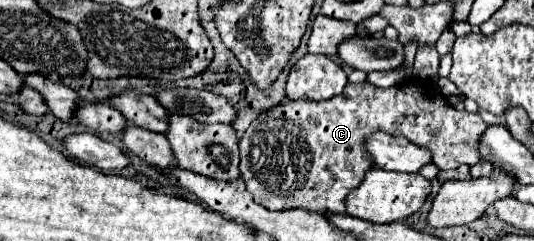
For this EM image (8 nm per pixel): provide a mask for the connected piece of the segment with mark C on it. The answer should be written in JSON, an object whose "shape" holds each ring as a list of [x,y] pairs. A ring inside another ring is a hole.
{"shape":[[[368,81],[348,83],[340,95],[326,103],[310,103],[308,99],[280,103],[250,123],[240,139],[240,173],[258,203],[270,211],[304,209],[320,215],[346,215],[346,195],[362,183],[366,171],[374,167],[370,155],[366,155],[366,135],[374,131],[386,131],[390,135],[402,135],[408,141],[430,149],[434,165],[438,169],[458,169],[460,165],[474,165],[482,161],[480,141],[486,131],[486,123],[478,113],[458,111],[448,99],[428,81],[400,83],[388,89],[374,87]]]}

